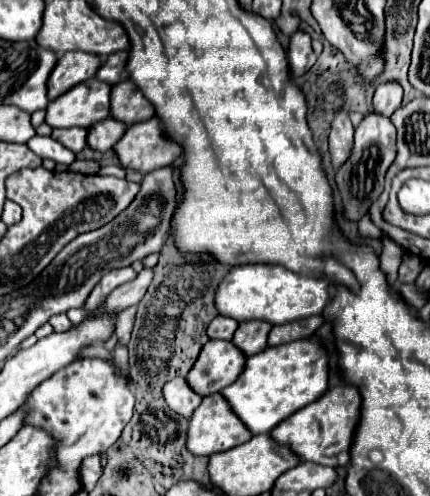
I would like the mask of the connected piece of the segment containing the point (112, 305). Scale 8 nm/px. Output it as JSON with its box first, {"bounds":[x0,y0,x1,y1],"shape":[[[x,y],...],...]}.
{"bounds":[105,268,153,312],"shape":[[[143,268],[135,280],[131,280],[129,284],[123,284],[121,288],[115,288],[111,294],[109,294],[109,300],[105,302],[105,310],[111,310],[111,312],[121,312],[129,306],[135,306],[143,292],[149,288],[153,280],[153,270],[151,268]]]}

